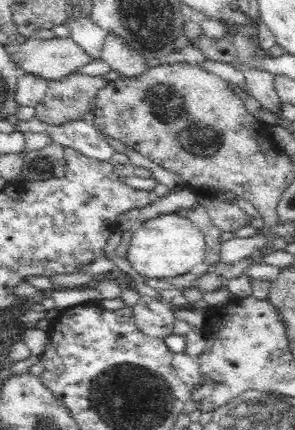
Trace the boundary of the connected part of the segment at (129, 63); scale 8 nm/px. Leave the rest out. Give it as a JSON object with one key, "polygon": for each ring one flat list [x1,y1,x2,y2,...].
{"polygon":[[107,34,100,58,108,62,111,70,120,72,121,76,126,78,140,76,148,69,146,67,147,58,115,34]]}

